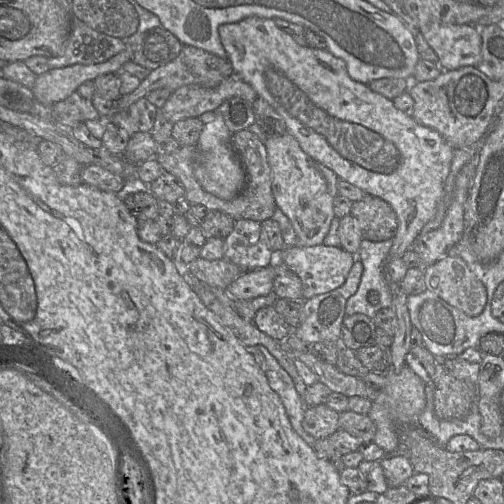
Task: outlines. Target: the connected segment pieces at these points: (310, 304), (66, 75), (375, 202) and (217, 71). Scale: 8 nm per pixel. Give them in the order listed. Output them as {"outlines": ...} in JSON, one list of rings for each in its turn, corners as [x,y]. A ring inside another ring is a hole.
{"outlines":[[[[356,256],[342,286],[304,301],[302,322],[295,329],[299,339],[308,343],[340,340],[346,302],[356,293],[362,273],[363,264]]],[[[127,47],[124,51],[109,60],[92,65],[75,64],[63,68],[49,69],[38,75],[31,88],[34,96],[41,103],[52,106],[68,98],[76,89],[87,81],[94,81],[105,74],[120,73],[122,66],[131,61],[133,50]]],[[[367,196],[353,203],[351,215],[357,220],[361,237],[373,242],[393,239],[398,229],[398,218],[385,200]]],[[[184,45],[180,54],[171,62],[150,71],[149,75],[141,80],[138,88],[127,95],[122,95],[115,102],[115,112],[128,111],[129,107],[153,90],[166,88],[172,92],[183,86],[198,86],[203,88],[217,87],[224,80],[234,74],[231,62],[226,58],[218,57],[194,46]]]]}

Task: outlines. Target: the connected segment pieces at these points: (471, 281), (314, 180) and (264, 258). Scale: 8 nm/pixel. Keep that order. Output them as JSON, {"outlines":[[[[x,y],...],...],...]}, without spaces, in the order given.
{"outlines":[[[[447,255],[425,268],[426,290],[434,292],[445,302],[470,317],[480,315],[487,302],[487,290],[482,281],[459,256]]],[[[282,136],[265,141],[272,174],[272,193],[275,203],[290,220],[297,236],[296,246],[323,244],[335,217],[334,199],[338,195],[339,177],[323,164],[311,158],[294,136]]],[[[237,219],[232,232],[225,238],[224,257],[236,264],[243,272],[247,272],[273,264],[276,254],[268,248],[266,234],[262,231],[260,222]]]]}

